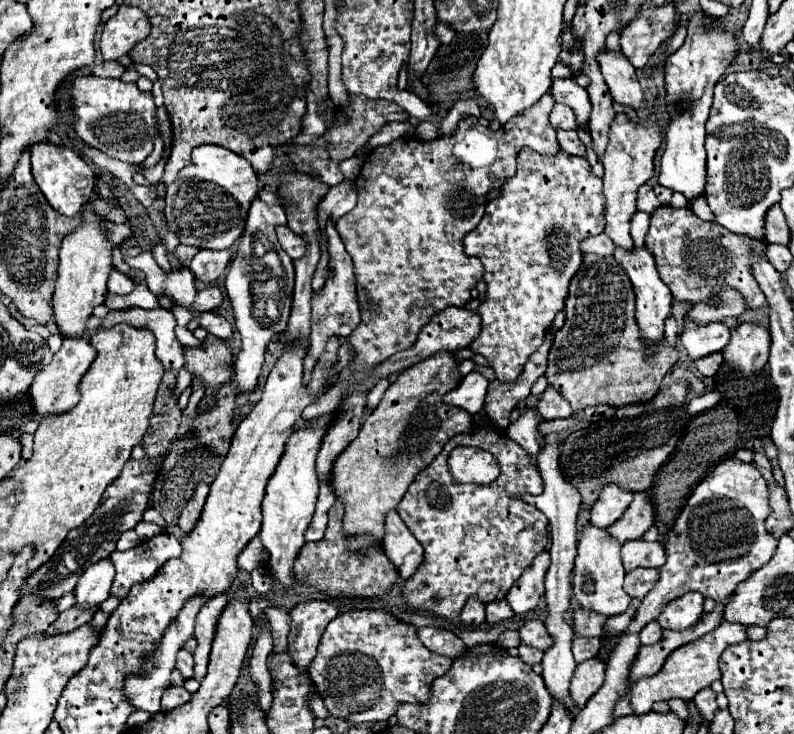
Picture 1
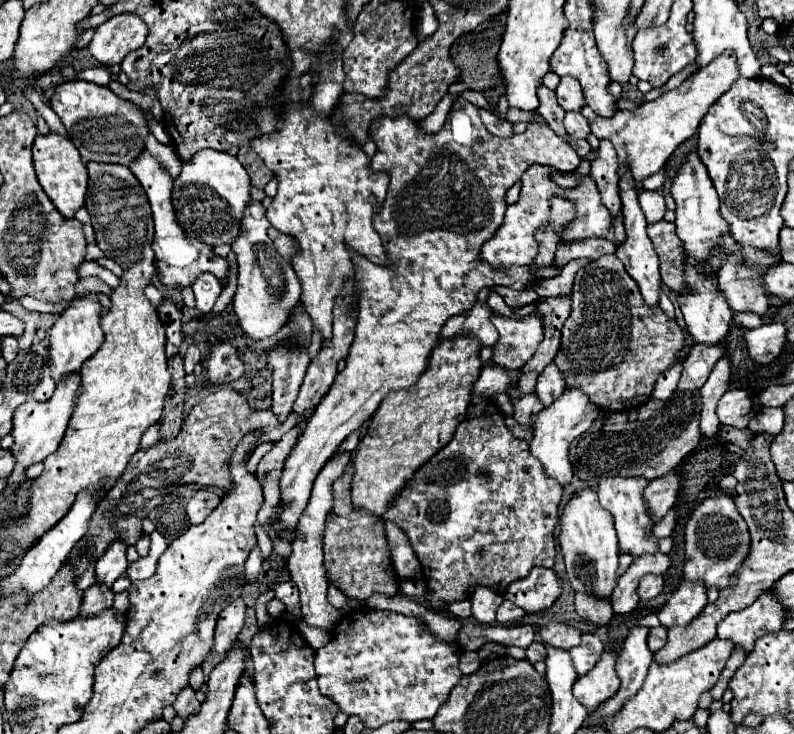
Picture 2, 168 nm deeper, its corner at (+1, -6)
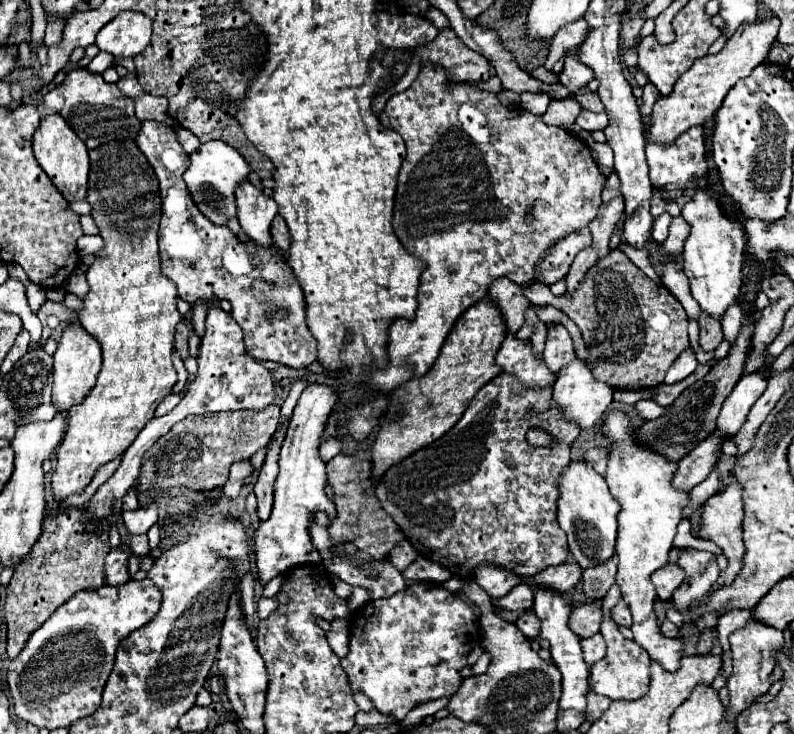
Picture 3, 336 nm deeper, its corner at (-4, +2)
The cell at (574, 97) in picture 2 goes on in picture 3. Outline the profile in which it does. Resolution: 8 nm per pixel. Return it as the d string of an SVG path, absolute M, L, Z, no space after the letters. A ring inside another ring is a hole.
M568 50L564 54L564 68L558 76L560 84L564 84L574 94L580 88L584 88L592 78L594 78L594 72L584 62L578 62L578 58L574 58L574 50Z

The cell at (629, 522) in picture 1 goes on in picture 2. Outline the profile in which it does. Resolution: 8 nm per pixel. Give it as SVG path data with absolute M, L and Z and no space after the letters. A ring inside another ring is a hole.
M669 472L663 478L655 478L645 488L645 502L647 512L653 518L653 522L661 520L675 504L679 494L679 476L677 472Z

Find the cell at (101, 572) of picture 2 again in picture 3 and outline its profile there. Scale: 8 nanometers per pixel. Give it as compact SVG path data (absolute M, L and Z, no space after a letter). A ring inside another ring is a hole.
M152 502L152 504L146 504L146 506L140 506L138 510L134 512L122 512L122 518L124 518L124 524L126 528L130 530L130 534L144 534L150 530L150 526L154 526L158 522L158 506Z

